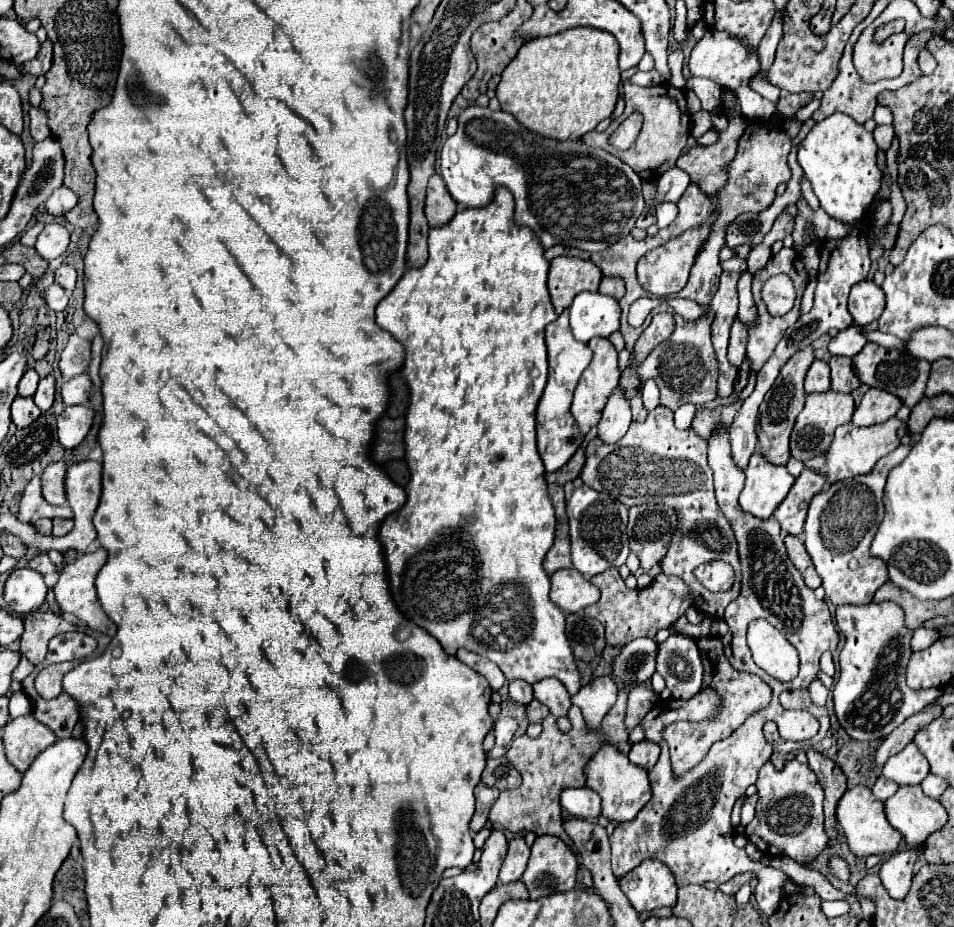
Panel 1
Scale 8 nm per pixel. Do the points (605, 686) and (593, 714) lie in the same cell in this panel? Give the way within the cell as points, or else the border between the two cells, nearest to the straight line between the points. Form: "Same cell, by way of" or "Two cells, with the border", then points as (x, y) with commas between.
Same cell, by way of (601, 699)

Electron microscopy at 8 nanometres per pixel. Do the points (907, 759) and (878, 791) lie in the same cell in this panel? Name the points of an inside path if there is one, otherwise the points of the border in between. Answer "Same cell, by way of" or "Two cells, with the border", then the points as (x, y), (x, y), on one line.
Two cells, with the border (881, 773), (887, 779), (895, 781), (895, 783), (898, 783), (900, 786)

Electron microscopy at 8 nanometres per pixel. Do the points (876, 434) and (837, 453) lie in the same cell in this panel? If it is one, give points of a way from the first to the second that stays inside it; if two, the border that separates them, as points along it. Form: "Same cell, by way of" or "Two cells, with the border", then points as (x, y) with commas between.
Same cell, by way of (856, 447)

